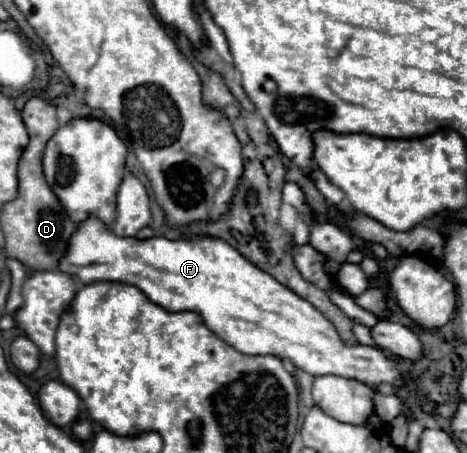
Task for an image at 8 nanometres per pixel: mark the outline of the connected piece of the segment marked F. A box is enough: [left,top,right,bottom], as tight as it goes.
[59,217,403,389]

